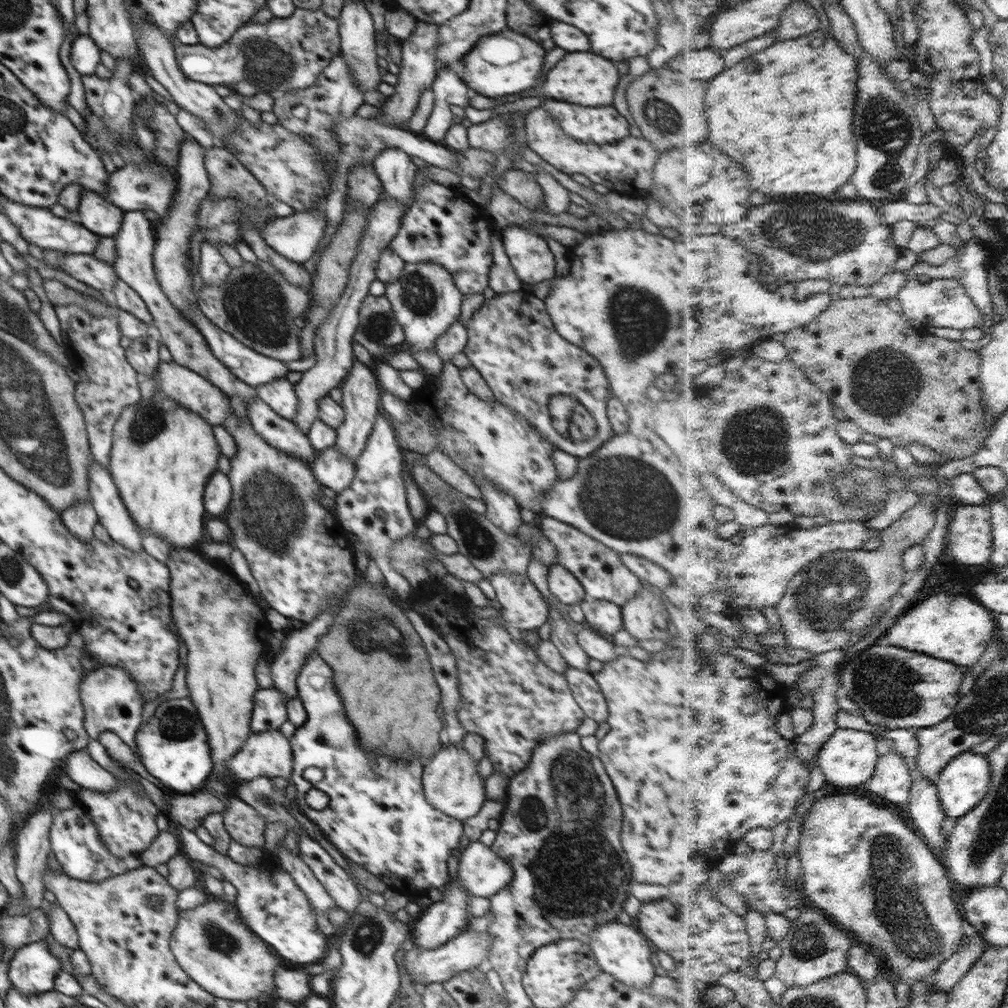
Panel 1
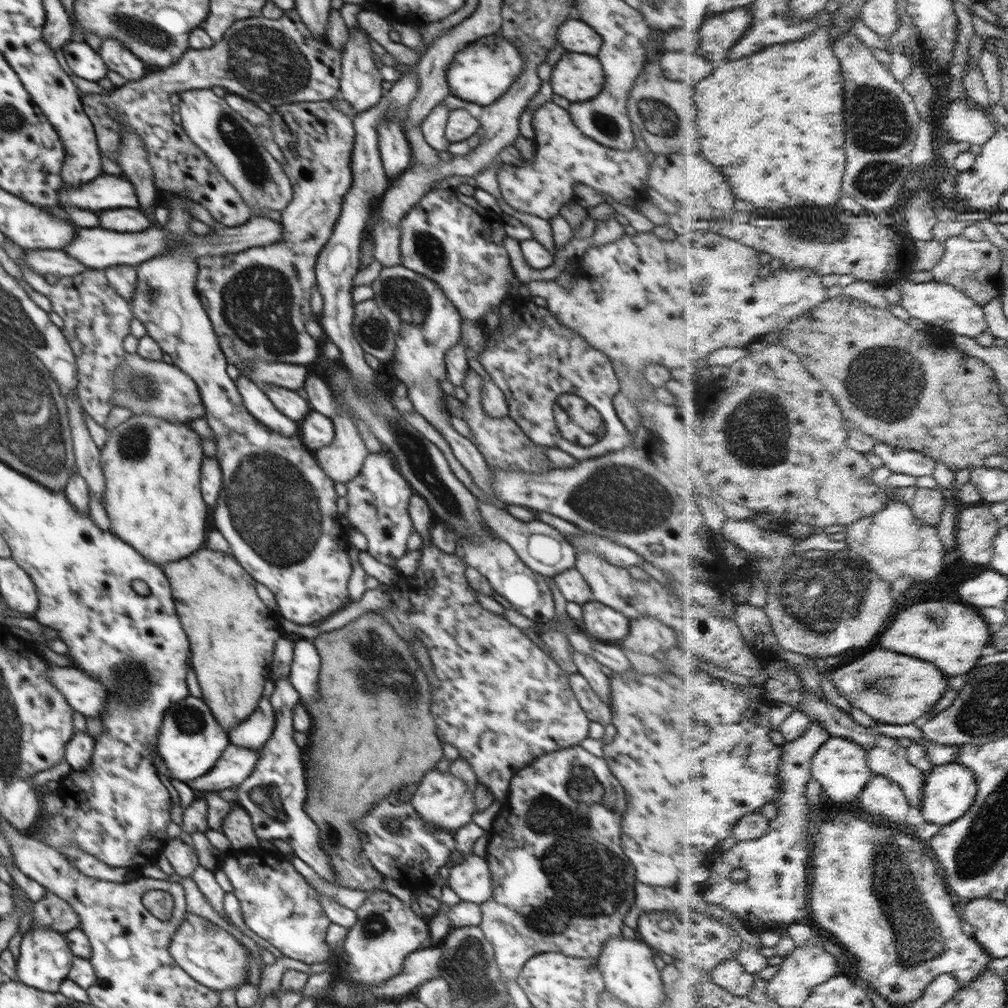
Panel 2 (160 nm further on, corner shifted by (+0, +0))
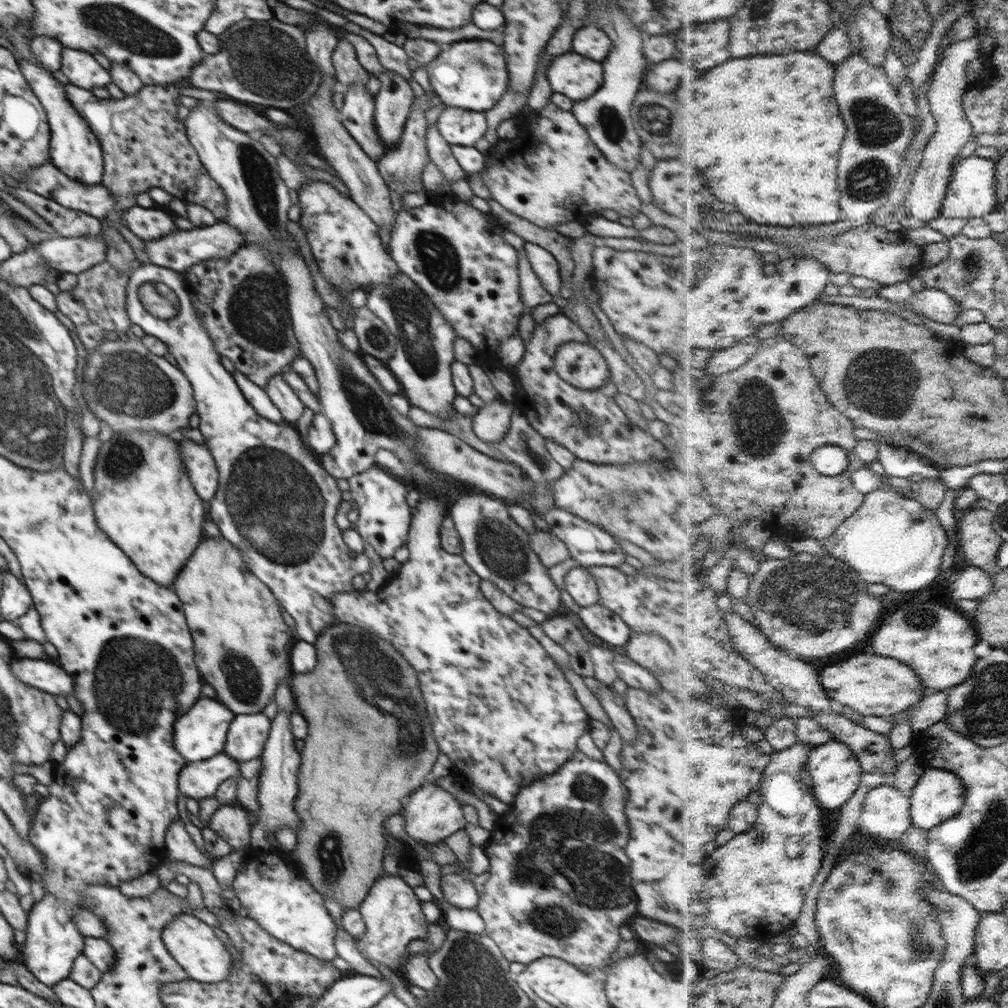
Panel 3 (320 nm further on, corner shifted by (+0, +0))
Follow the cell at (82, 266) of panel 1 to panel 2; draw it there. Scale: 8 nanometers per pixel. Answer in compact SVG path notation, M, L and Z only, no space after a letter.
M23 249L24 265L38 275L54 275L58 278L72 277L76 274L90 272L78 259L70 257L62 249Z

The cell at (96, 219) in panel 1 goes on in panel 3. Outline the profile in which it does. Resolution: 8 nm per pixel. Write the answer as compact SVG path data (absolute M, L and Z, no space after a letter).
M136 205L127 212L122 212L120 217L125 220L132 234L136 234L141 240L156 240L179 230L172 221L171 213L163 208L143 208Z

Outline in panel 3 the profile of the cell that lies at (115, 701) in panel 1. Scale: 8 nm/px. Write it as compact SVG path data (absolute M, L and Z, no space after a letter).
M17 657L13 660L12 671L18 680L38 690L54 696L75 696L73 678L51 660Z

